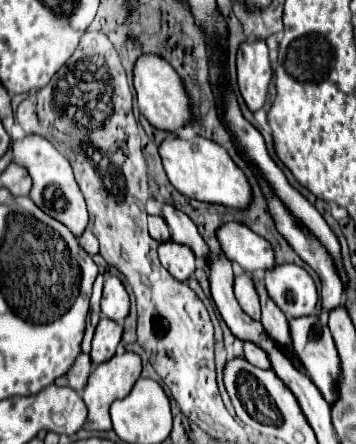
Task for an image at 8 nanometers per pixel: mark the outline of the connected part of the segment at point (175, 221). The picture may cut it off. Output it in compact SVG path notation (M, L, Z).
M162 204L160 214L162 214L162 218L166 220L166 224L170 228L172 240L188 244L194 250L194 254L198 256L198 260L206 262L206 256L210 254L210 250L204 244L202 236L198 234L196 226L192 224L192 220L188 216L184 216L184 212L180 212L180 210L176 210L174 206L168 206L168 204Z

